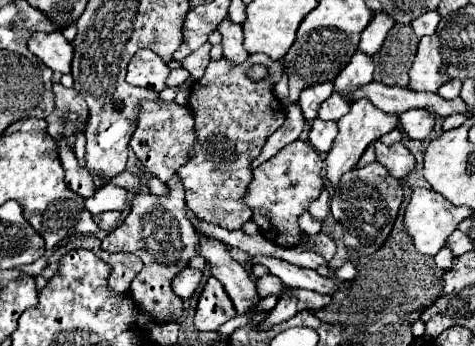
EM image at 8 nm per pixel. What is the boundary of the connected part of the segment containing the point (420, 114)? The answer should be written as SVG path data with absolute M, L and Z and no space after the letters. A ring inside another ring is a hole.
M408 109L398 115L398 125L410 139L424 139L434 129L436 117L422 109Z

